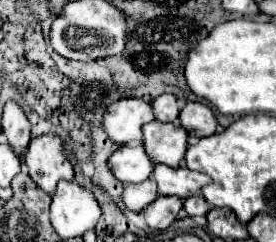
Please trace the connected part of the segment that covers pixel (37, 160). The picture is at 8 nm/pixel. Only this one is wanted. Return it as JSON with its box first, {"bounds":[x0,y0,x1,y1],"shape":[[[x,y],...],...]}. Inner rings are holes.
{"bounds":[25,133,73,195],"shape":[[[53,133],[31,139],[25,165],[31,179],[49,195],[53,195],[59,179],[73,179],[73,165],[65,155],[63,139]]]}

